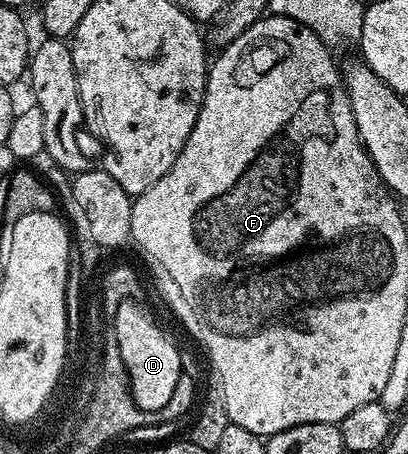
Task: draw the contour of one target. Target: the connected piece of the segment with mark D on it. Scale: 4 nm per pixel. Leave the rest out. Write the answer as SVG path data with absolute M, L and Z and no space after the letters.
M133 298L126 299L116 309L112 320L114 335L112 341L119 347L120 361L123 362L130 383L131 397L136 407L149 413L159 413L168 405L176 388L176 381L184 373L182 355L178 347L162 332L162 327Z

